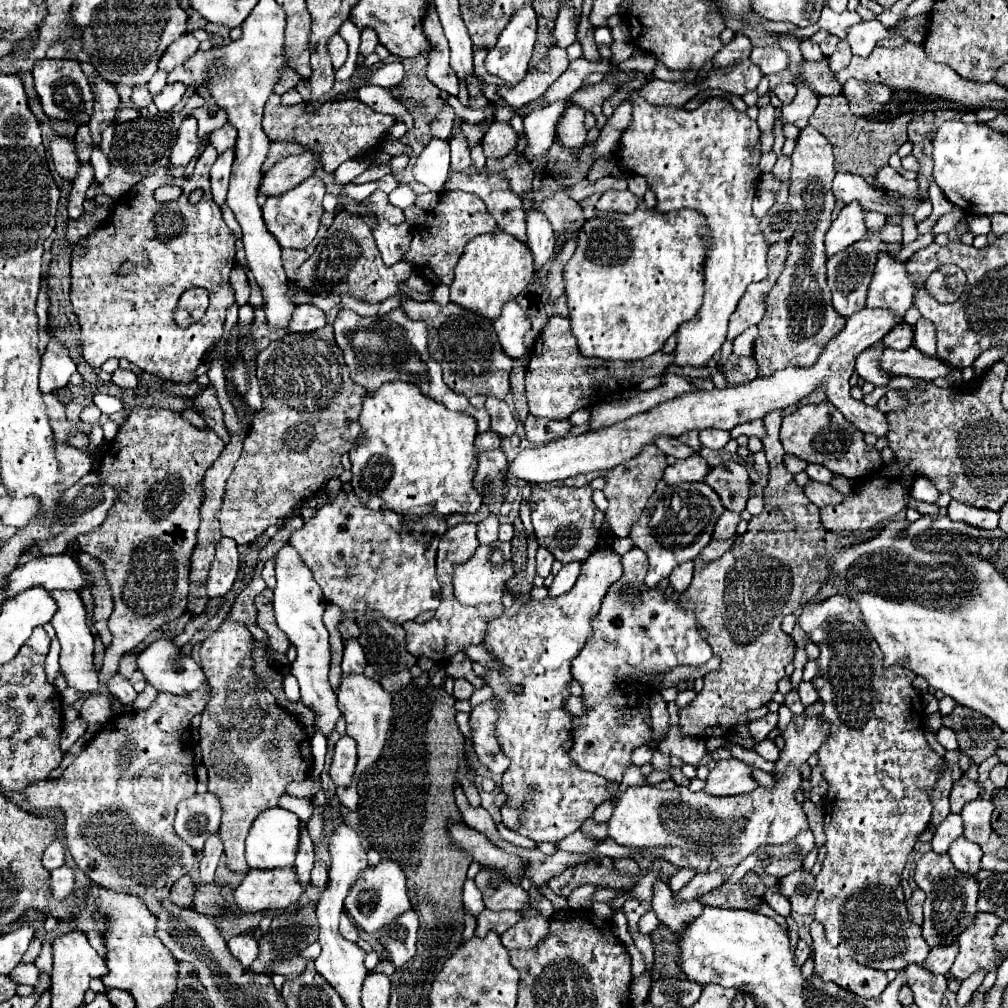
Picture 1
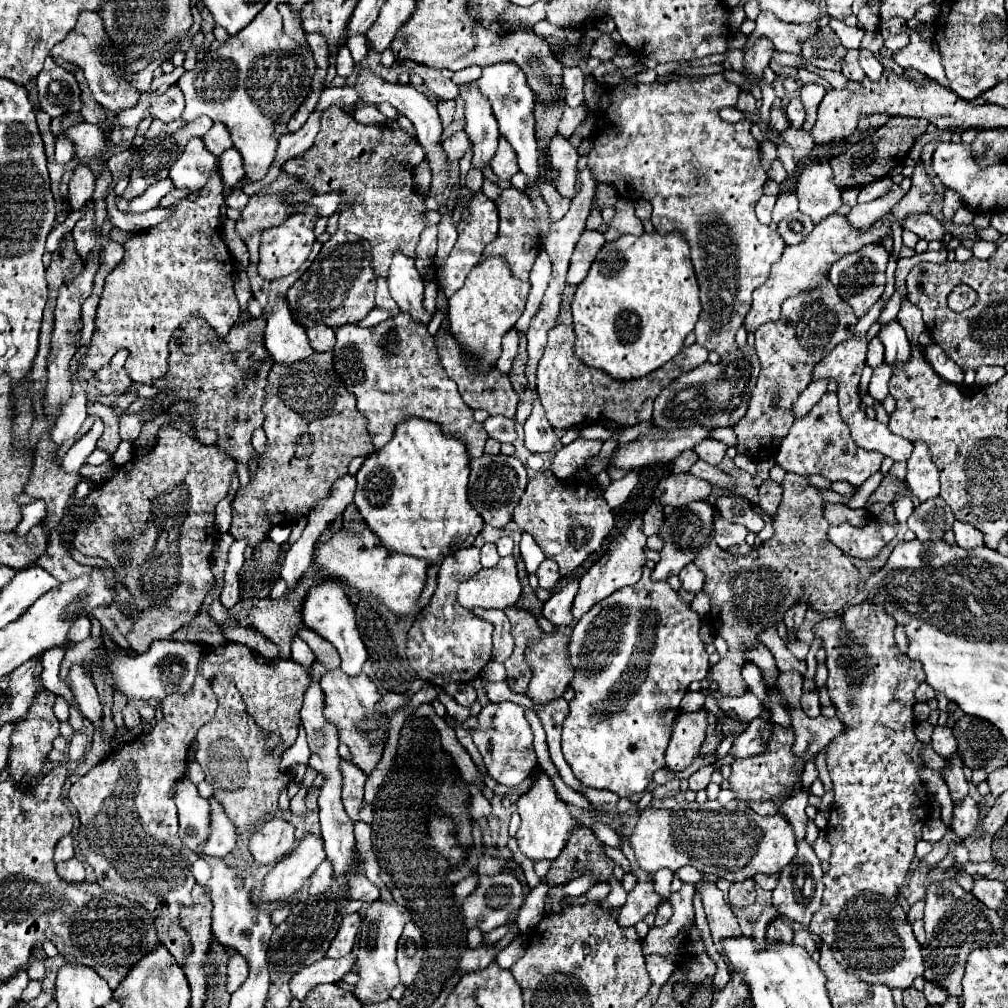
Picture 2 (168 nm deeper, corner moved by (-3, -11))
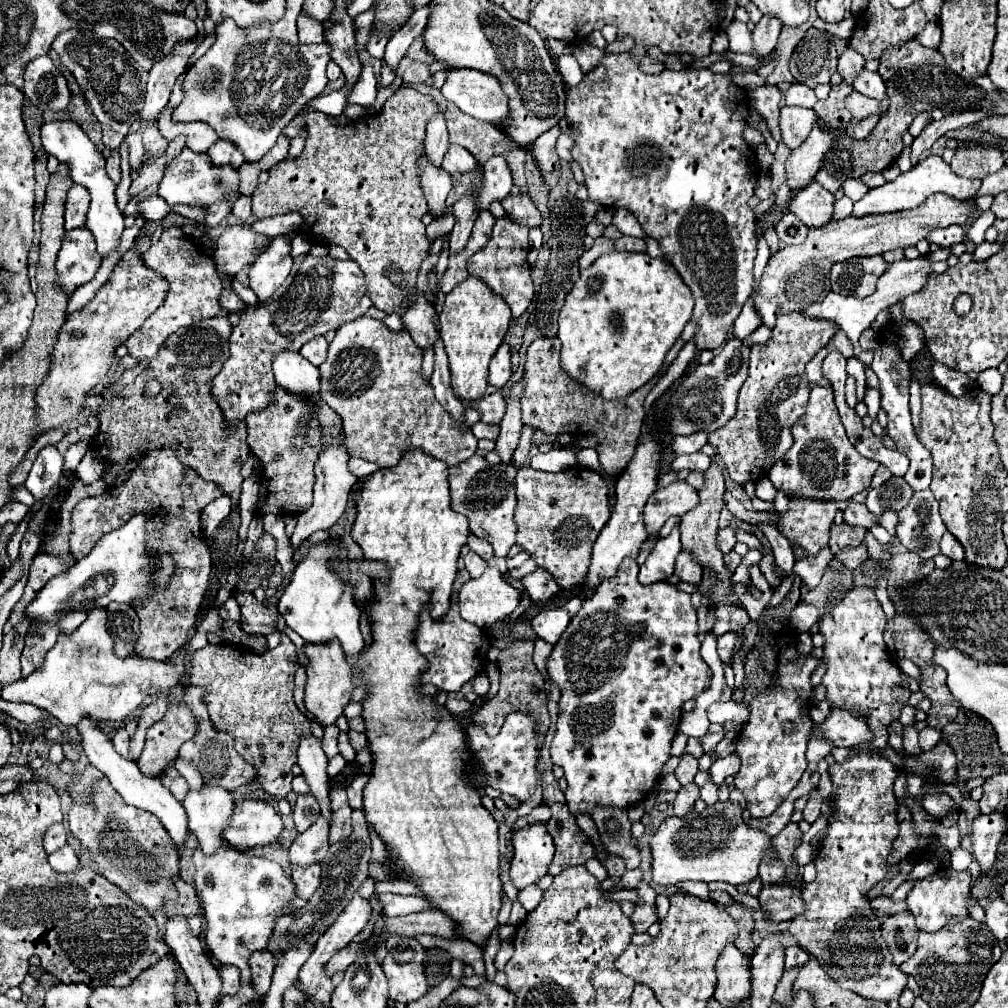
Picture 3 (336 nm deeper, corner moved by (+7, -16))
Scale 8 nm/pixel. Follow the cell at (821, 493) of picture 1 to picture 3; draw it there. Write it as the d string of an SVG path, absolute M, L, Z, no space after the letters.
M833 524L831 526L831 540L829 548L833 554L837 554L841 548L855 548L861 544L865 536L865 528L859 526L849 526L849 524Z

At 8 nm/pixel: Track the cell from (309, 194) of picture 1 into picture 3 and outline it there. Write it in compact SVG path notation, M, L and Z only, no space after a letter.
M277 236L267 246L267 250L257 256L257 260L251 264L249 272L249 286L255 292L259 302L265 302L273 296L273 292L285 282L285 278L291 272L293 258L289 256L291 244L287 236Z

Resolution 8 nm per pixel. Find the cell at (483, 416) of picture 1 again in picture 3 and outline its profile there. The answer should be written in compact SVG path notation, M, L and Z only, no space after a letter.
M367 314L337 330L327 362L319 366L321 398L343 418L351 456L391 468L407 450L423 450L447 466L475 454L477 438L471 430L461 430L437 404L431 384L421 378L421 360L423 352L409 334L387 330L381 320Z

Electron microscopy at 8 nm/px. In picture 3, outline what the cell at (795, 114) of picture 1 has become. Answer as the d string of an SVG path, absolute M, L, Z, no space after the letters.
M791 84L791 88L785 92L785 102L787 106L803 106L803 108L813 108L817 104L815 92L805 86L805 84Z

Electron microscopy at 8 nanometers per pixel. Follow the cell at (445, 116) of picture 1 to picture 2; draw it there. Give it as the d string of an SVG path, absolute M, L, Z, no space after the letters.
M457 131L457 133L453 133L449 139L443 141L443 149L445 149L449 161L461 159L461 157L465 155L465 151L469 149L469 145L471 145L471 141L469 141L469 137L465 135L465 131Z

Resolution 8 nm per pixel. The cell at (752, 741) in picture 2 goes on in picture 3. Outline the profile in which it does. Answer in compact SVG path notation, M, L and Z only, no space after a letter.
M729 754L721 760L715 760L713 766L709 768L709 774L711 774L711 780L721 786L725 782L727 776L735 776L739 772L739 758L737 754Z

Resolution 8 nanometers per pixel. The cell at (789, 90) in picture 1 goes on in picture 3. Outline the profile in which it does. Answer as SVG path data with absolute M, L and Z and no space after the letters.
M783 106L781 108L781 120L779 120L779 128L781 128L781 134L783 134L783 142L791 150L797 148L809 136L815 118L817 118L817 114L811 108Z

